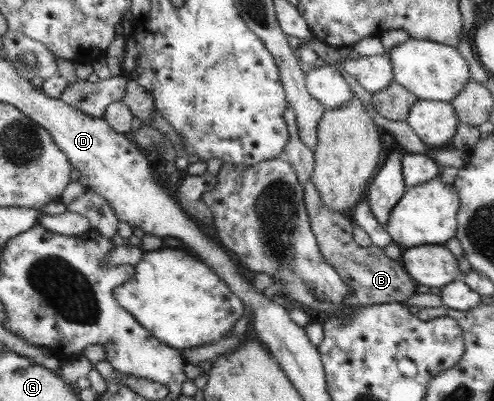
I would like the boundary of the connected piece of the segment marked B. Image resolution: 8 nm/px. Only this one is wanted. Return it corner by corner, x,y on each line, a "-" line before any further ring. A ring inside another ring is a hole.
308,180
303,188
310,226
317,239
320,253
348,286
349,292
343,302
348,307
392,302
408,305
406,301
417,294
417,283
405,270
400,259
394,260
386,256
384,250
374,244
368,247
359,246
353,238
354,223
352,219
328,209
322,203
320,194
311,180

